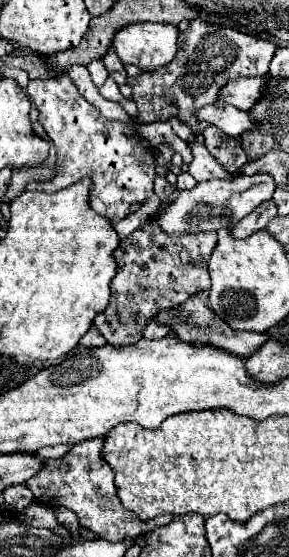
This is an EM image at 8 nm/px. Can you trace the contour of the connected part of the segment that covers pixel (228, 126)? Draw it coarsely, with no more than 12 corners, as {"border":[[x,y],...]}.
{"border":[[206,106],[206,120],[224,134],[238,138],[256,130],[250,112],[234,106]]}

